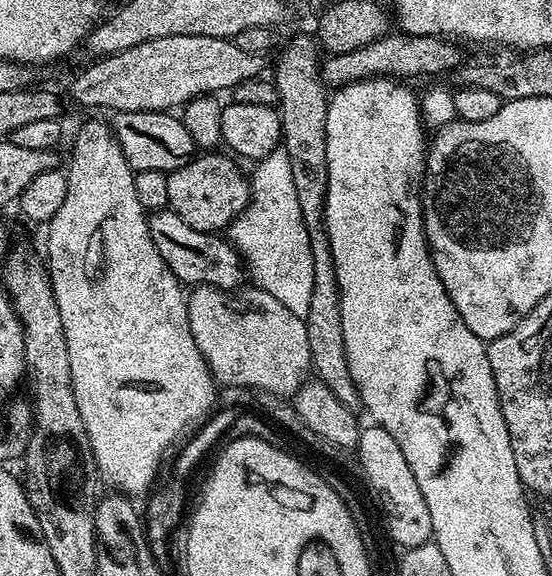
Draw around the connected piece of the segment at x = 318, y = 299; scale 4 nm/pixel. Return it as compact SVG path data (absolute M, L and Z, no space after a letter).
M293 37L289 46L277 61L277 70L271 80L277 86L277 99L281 118L281 141L283 151L293 168L295 195L299 199L299 211L307 227L311 243L311 263L315 271L315 287L311 287L311 304L307 307L307 347L311 347L311 366L316 380L331 387L335 399L343 407L357 411L362 408L361 396L351 379L351 367L347 367L347 351L343 347L343 311L339 283L335 275L335 259L331 255L331 243L325 226L325 200L327 199L327 111L330 94L321 79L319 45L316 40L304 41Z

